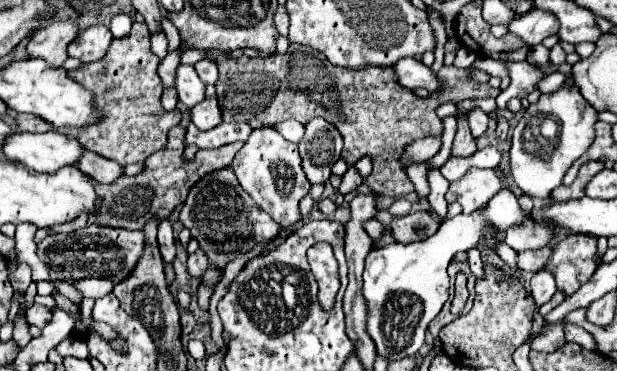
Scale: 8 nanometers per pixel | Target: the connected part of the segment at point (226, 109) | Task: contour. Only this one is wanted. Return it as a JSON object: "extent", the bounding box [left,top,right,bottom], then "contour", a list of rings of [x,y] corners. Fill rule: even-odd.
{"extent":[204,43,502,197],"contour":[[[292,43],[284,55],[266,57],[240,57],[232,59],[222,51],[204,51],[206,57],[214,57],[220,69],[220,81],[216,81],[216,95],[222,111],[222,121],[248,121],[250,113],[264,125],[276,125],[286,119],[296,119],[302,125],[312,117],[328,119],[344,137],[344,159],[356,163],[360,157],[372,157],[374,171],[366,179],[366,185],[388,197],[400,197],[414,191],[412,181],[406,175],[400,155],[408,143],[420,137],[440,137],[444,125],[436,117],[436,109],[442,103],[458,103],[464,99],[498,97],[502,89],[476,83],[468,77],[468,69],[478,55],[462,46],[452,66],[443,66],[438,75],[438,91],[428,97],[418,97],[408,87],[396,83],[396,75],[390,67],[364,67],[352,71],[336,67],[310,47]],[[334,101],[342,101],[342,113],[334,113]],[[438,119],[438,123],[434,121]]]}

